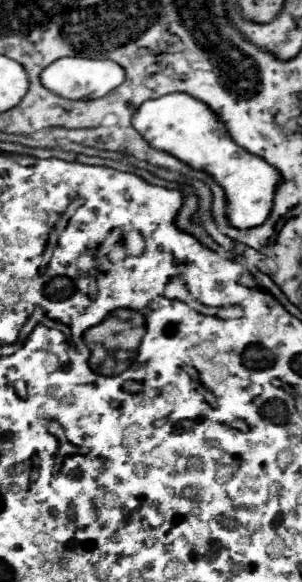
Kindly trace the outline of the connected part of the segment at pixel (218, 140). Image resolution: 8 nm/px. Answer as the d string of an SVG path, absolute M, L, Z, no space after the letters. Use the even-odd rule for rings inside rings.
M183 92L165 94L161 98L143 102L133 114L131 124L155 150L167 152L187 166L215 178L215 182L225 190L229 226L243 230L259 226L267 220L277 184L281 180L279 172L263 158L237 146L229 138L225 124L209 110L209 106Z

